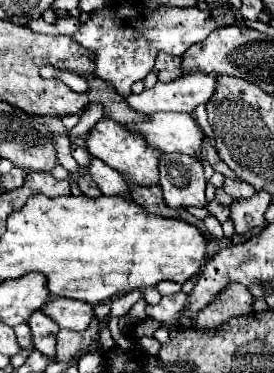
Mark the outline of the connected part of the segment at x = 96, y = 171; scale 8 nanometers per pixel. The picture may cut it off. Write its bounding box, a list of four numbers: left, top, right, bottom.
[88,158,128,194]

